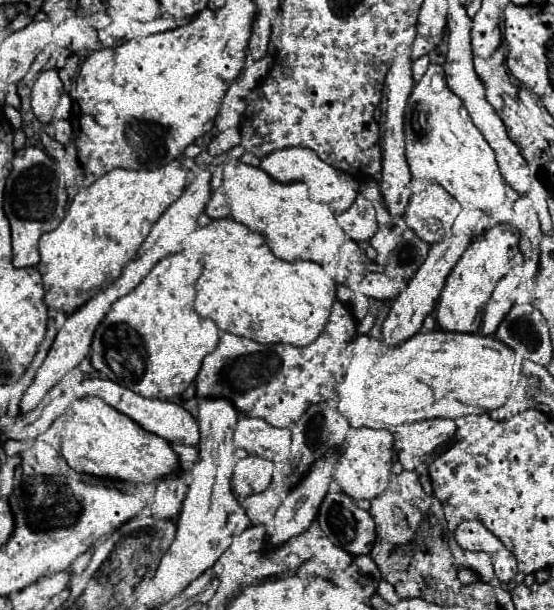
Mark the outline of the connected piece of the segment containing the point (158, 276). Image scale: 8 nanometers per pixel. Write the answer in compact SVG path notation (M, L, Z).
M185 253L163 257L129 295L117 299L111 305L107 317L95 331L91 347L91 365L107 379L121 383L123 387L129 387L131 391L143 397L171 399L181 395L195 379L203 357L209 355L219 343L219 327L211 319L199 317L193 309L195 281L201 275L201 269L201 261L197 257L187 257Z

